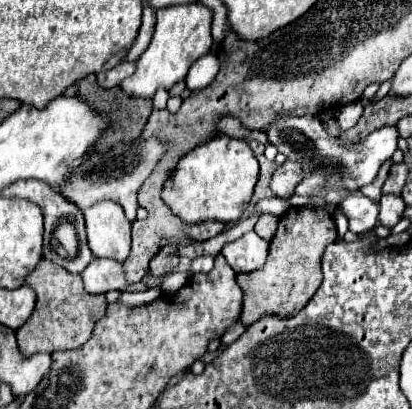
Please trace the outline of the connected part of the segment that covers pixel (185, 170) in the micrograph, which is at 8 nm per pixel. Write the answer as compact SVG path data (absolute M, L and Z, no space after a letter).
M217 135L217 139L195 147L177 163L177 169L163 187L163 201L185 223L221 221L225 225L237 223L245 213L255 183L259 177L259 163L251 147L243 139Z

